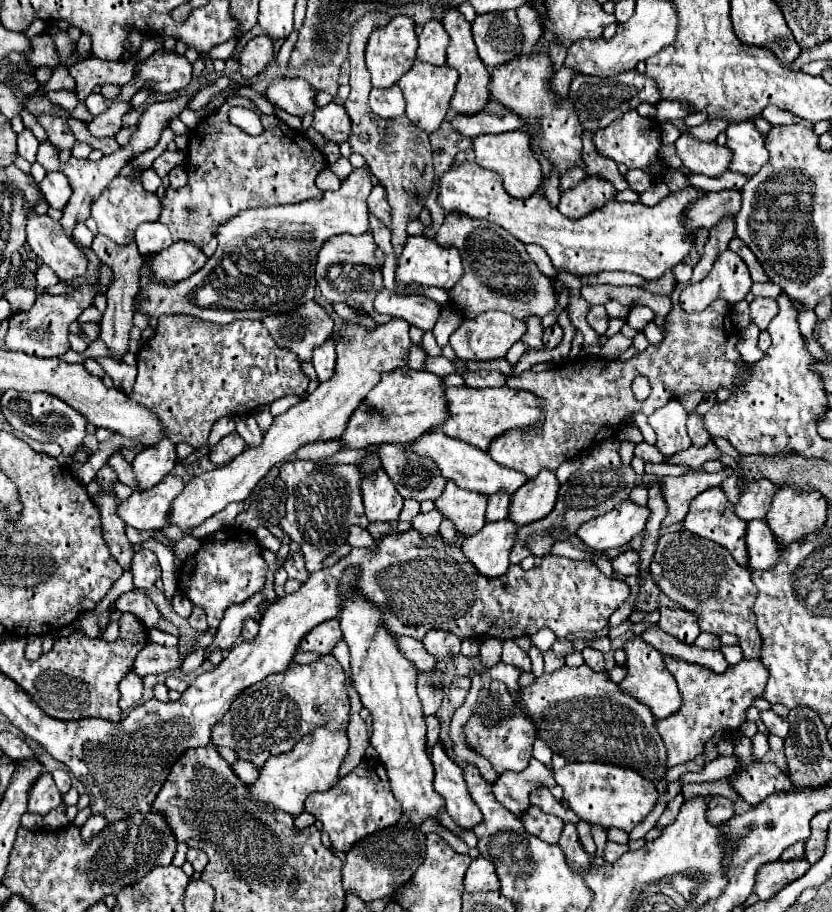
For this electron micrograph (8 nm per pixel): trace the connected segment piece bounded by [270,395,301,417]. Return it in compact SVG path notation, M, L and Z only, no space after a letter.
M296 395L282 397L270 405L270 412L273 417L277 417L293 405L296 405L299 401L301 401L301 397Z

